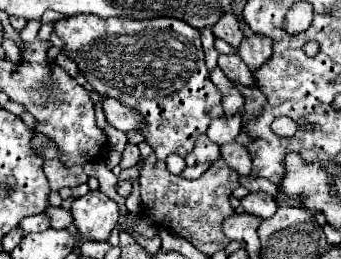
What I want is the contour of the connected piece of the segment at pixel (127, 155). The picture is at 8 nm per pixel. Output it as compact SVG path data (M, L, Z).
M127 145L127 149L123 151L123 159L121 159L121 169L129 169L129 167L133 167L135 163L137 163L137 159L140 157L140 150L137 145Z

